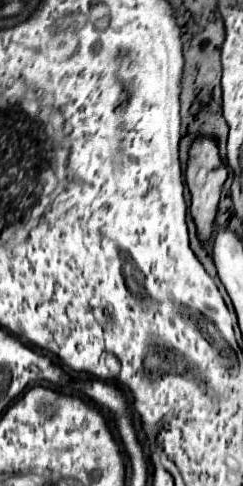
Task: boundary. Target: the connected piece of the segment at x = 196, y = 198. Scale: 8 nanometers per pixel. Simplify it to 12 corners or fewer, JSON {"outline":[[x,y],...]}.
{"outline":[[213,137],[195,139],[185,181],[205,245],[227,167]]}

